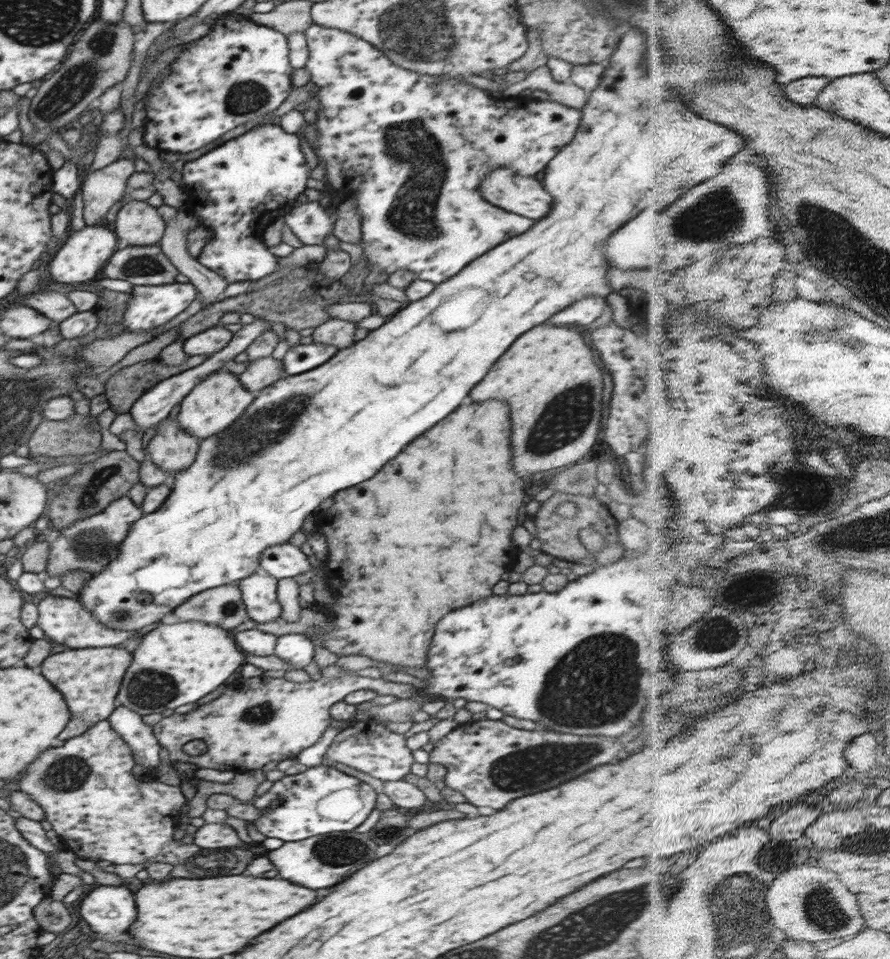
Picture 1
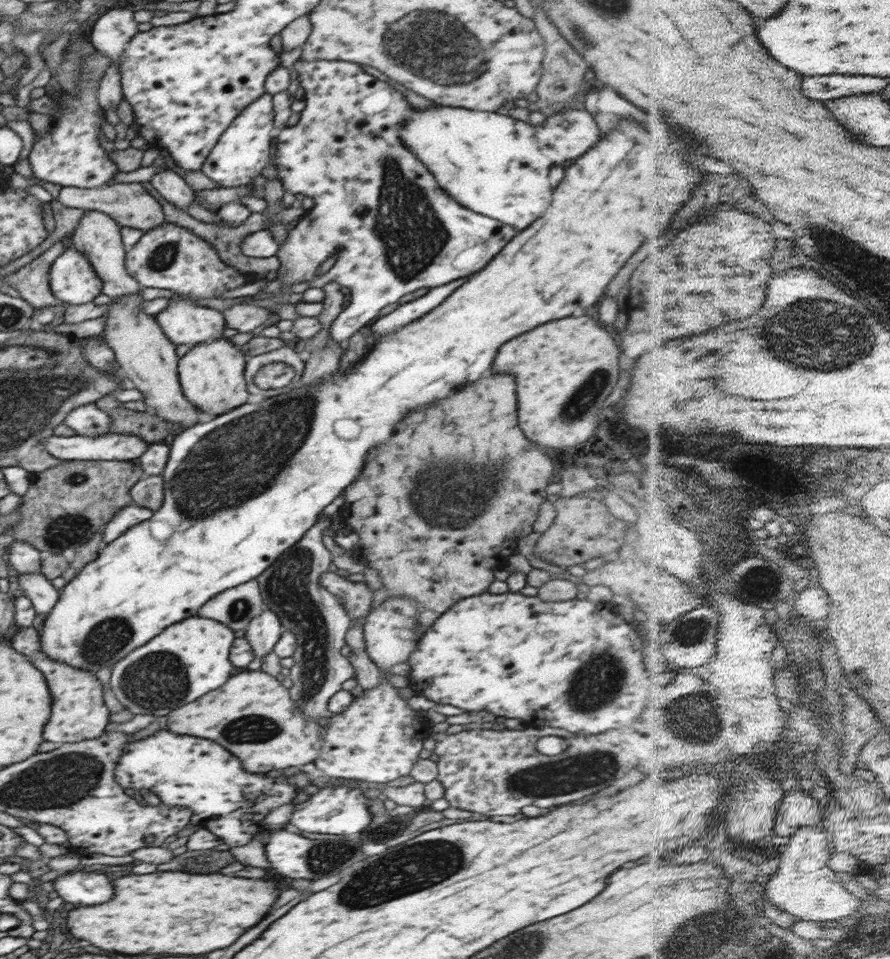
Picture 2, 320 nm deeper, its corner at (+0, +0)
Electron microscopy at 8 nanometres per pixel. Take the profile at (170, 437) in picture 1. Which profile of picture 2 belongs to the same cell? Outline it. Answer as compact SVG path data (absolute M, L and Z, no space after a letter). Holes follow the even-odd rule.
M142 292L112 299L113 303L103 314L106 322L102 336L114 351L119 366L126 373L127 382L140 390L144 404L152 415L172 422L177 431L196 425L198 410L182 393L177 371L179 357L176 355L175 344L168 340L155 316L140 309L140 304L145 301L142 299Z

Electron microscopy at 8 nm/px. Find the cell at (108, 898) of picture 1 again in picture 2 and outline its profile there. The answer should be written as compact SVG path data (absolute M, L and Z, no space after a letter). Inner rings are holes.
M92 872L62 874L54 880L54 890L66 902L80 904L80 906L100 904L112 898L114 894L114 888L104 874L92 874Z

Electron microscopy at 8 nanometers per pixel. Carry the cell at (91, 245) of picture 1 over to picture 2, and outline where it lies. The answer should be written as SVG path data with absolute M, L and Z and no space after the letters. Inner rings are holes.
M68 244L51 266L49 287L66 304L86 304L101 293L102 281L88 259Z

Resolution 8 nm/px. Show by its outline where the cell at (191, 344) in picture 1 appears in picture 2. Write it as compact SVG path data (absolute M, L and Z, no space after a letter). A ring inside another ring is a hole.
M170 299L164 310L155 316L170 342L190 344L212 342L224 338L223 312L200 306L187 299Z

